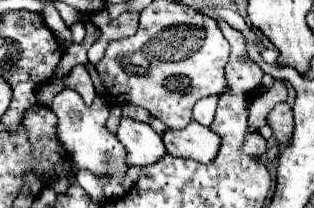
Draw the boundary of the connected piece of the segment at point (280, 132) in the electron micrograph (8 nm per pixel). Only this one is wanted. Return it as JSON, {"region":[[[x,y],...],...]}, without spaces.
{"region":[[[277,104],[269,116],[267,116],[267,122],[271,124],[273,128],[273,134],[275,138],[281,142],[281,144],[289,144],[291,136],[293,136],[293,110],[289,104]]]}

